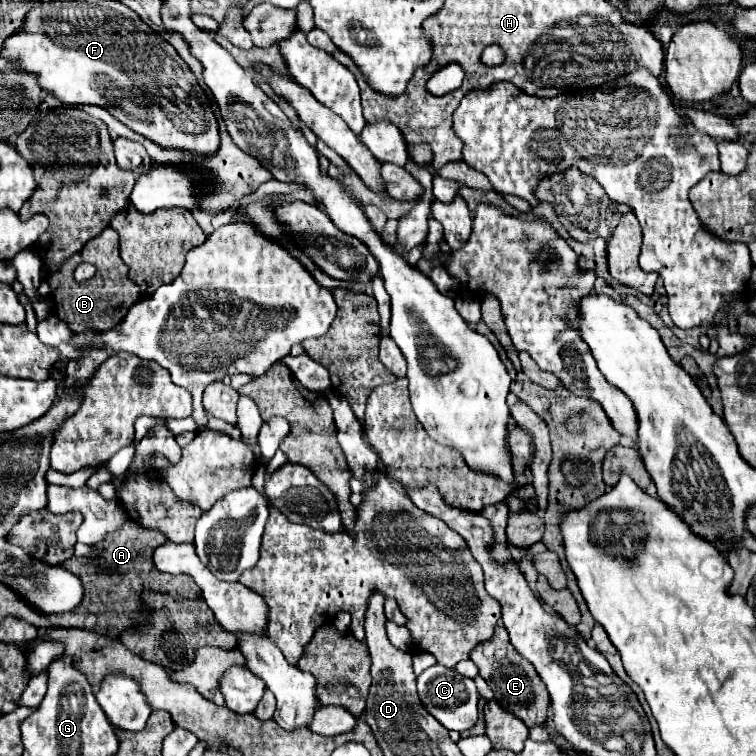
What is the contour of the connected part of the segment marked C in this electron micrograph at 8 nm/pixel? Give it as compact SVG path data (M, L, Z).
M434 664L430 670L424 670L416 678L416 684L418 684L418 694L420 694L420 700L422 700L424 708L444 728L462 732L462 730L468 730L468 728L472 728L476 724L476 720L478 720L478 698L480 696L478 696L478 690L476 690L476 686L474 686L474 682L470 678L460 676L452 668Z

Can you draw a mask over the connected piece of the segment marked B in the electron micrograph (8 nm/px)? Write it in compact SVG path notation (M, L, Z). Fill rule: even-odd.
M110 226L104 228L96 238L88 240L80 252L66 258L56 272L48 272L46 280L52 288L52 296L56 298L56 310L54 312L64 322L68 322L68 326L76 334L90 330L90 328L106 330L114 322L120 322L124 318L124 314L128 312L128 308L140 300L140 288L136 286L136 282L132 282L128 278L128 266L120 258L118 232ZM80 262L90 262L96 266L96 276L82 282L82 284L74 282L74 278L72 278L72 270ZM98 280L104 280L104 284L98 284Z

